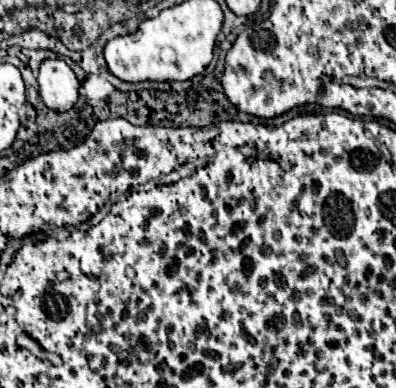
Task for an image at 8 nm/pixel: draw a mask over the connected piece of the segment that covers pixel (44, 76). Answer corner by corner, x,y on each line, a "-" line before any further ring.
46,59
38,71
38,83
40,97
48,109
64,113
76,105
80,81
64,59

